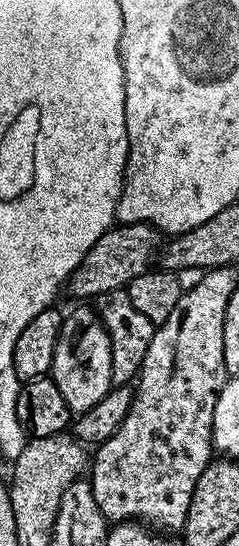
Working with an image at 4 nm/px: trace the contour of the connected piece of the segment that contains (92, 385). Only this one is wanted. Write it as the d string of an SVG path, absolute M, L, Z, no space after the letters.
M95 308L76 309L65 316L54 347L50 376L58 391L62 391L62 399L66 399L68 412L72 415L90 411L114 388L110 339L96 316Z

